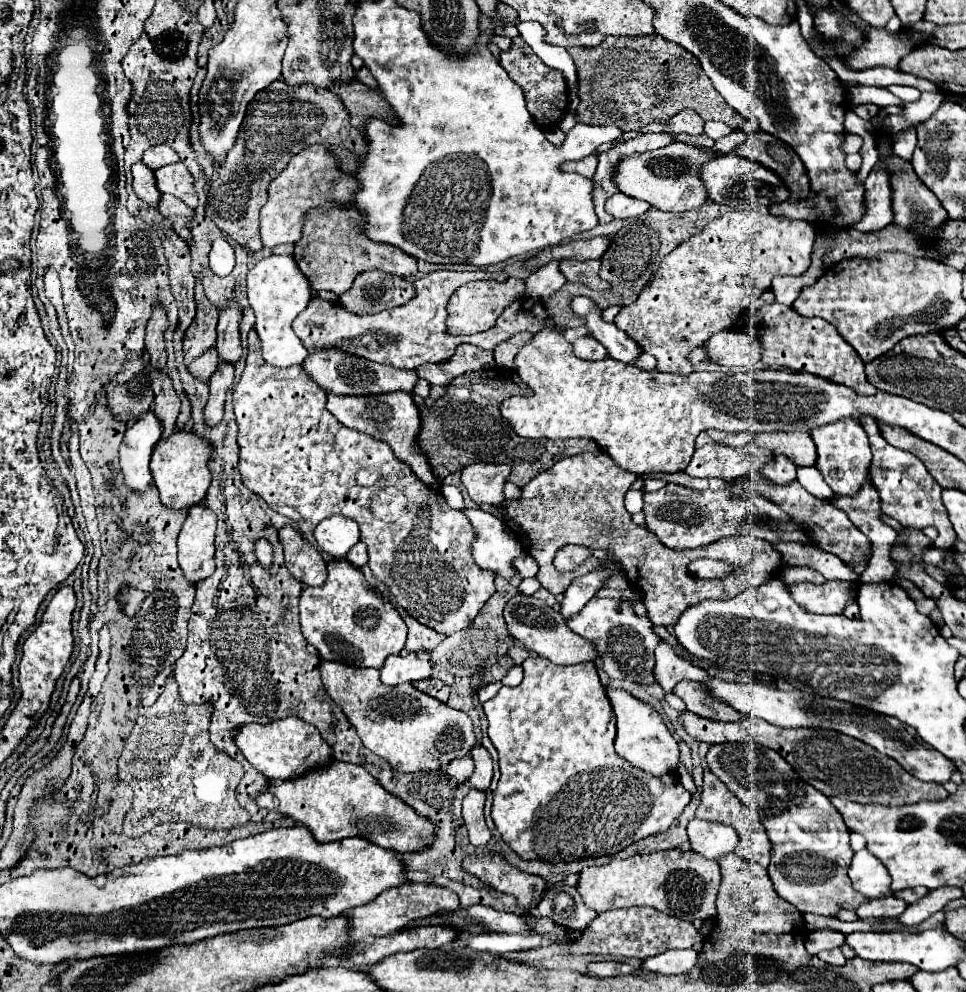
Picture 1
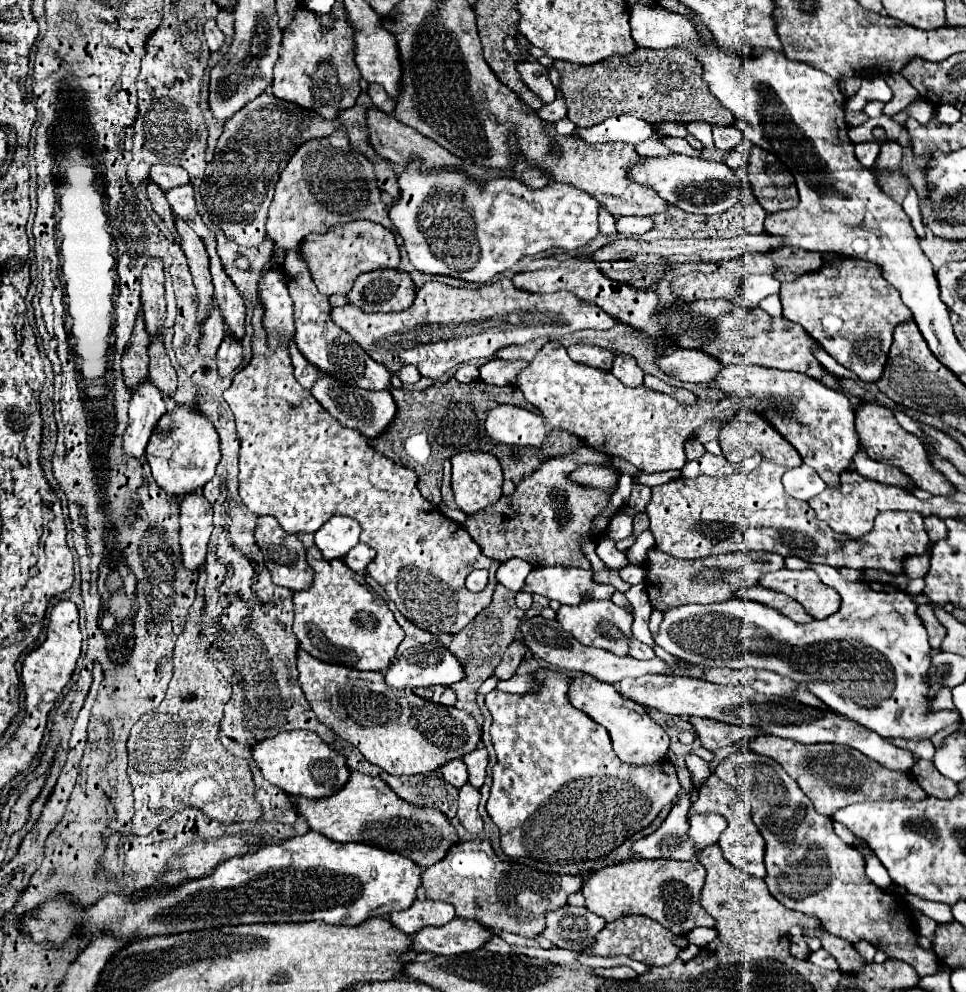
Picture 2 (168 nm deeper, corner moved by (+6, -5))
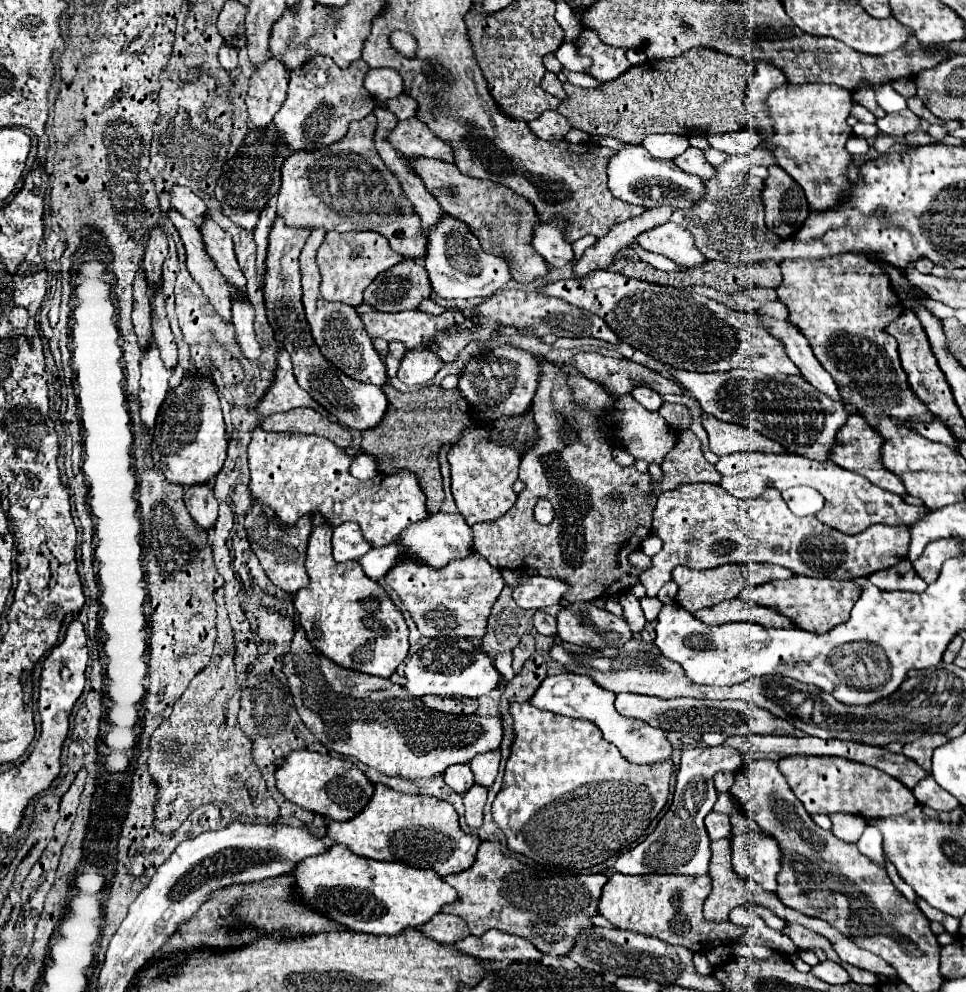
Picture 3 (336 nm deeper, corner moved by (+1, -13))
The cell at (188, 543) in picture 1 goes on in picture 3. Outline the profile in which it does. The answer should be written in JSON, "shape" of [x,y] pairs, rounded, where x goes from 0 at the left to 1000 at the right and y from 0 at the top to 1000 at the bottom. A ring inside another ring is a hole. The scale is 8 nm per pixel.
{"shape":[[[215,487],[195,491],[190,497],[190,507],[193,507],[197,519],[201,521],[201,525],[211,535],[222,531],[224,521],[226,521],[226,505]]]}

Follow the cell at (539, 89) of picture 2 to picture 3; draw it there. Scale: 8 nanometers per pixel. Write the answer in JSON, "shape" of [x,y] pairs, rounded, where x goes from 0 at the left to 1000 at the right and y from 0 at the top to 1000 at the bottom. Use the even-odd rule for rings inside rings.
{"shape":[[[565,74],[565,76],[563,76],[563,80],[561,80],[561,90],[565,90],[569,96],[573,96],[573,98],[580,100],[580,102],[586,100],[586,92],[584,92],[580,80],[578,80],[573,74]]]}

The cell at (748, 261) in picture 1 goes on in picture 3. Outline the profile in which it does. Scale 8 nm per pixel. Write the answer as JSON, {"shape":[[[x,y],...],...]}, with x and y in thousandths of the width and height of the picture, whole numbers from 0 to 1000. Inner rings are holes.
{"shape":[[[687,406],[685,412],[683,412],[683,418],[698,430],[698,432],[712,432],[716,422],[714,422],[714,416],[710,410],[706,408],[696,408],[696,406]]]}

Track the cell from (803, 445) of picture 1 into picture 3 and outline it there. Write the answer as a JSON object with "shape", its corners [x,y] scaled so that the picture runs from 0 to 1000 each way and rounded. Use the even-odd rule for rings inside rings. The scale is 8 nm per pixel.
{"shape":[[[727,418],[725,424],[735,441],[735,455],[741,457],[743,461],[756,459],[762,455],[789,455],[789,457],[812,455],[807,447],[801,447],[799,443],[793,443],[791,439],[785,439],[783,434],[770,428],[749,426],[735,418]]]}

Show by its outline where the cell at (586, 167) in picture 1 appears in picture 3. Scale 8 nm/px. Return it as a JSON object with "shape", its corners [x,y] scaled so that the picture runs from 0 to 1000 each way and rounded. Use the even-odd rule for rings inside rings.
{"shape":[[[433,160],[427,162],[427,166],[431,176],[437,178],[443,193],[453,201],[453,205],[458,205],[458,211],[464,217],[472,219],[474,223],[482,225],[489,237],[495,239],[503,255],[509,255],[526,263],[528,277],[532,283],[551,285],[557,279],[567,277],[569,273],[567,265],[549,247],[557,221],[553,209],[545,201],[540,201],[538,197],[516,184],[487,180],[478,176],[474,168],[468,164],[455,164],[451,160]]]}

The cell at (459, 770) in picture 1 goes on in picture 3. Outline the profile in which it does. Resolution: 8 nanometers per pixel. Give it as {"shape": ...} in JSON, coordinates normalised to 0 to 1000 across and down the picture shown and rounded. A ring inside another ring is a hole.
{"shape":[[[466,771],[460,777],[460,787],[472,799],[480,799],[491,791],[491,779],[487,771]]]}

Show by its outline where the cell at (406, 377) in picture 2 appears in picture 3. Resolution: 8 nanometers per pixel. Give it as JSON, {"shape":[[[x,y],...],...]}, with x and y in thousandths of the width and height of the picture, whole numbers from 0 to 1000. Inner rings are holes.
{"shape":[[[445,352],[422,354],[412,372],[412,382],[420,388],[439,388],[460,370],[458,362]]]}

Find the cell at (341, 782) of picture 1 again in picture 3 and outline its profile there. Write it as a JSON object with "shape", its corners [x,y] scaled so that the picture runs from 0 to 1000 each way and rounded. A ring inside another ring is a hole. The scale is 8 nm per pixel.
{"shape":[[[389,791],[387,805],[383,805],[379,818],[369,822],[366,828],[340,828],[340,844],[358,852],[373,864],[449,876],[458,884],[484,876],[491,870],[495,852],[499,850],[495,842],[489,844],[478,838],[474,820],[466,809],[451,803],[414,799],[400,791]]]}

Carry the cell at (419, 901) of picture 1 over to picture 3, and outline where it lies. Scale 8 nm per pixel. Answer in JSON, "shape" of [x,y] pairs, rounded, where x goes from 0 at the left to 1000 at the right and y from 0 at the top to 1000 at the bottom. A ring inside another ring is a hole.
{"shape":[[[455,920],[445,930],[441,930],[441,934],[437,934],[437,941],[460,953],[470,953],[472,949],[487,943],[482,928],[464,920]]]}

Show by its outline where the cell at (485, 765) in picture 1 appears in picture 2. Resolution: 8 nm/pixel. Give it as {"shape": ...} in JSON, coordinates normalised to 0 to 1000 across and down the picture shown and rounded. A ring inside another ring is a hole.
{"shape":[[[494,753],[492,757],[483,759],[479,763],[481,771],[483,771],[483,777],[486,777],[486,789],[492,793],[492,795],[498,795],[500,787],[502,787],[502,775],[504,775],[504,767],[506,767],[506,761],[502,757],[502,753]]]}

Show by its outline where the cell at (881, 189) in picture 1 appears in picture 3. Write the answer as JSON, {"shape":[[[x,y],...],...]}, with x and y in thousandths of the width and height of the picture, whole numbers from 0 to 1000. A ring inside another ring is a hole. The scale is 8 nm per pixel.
{"shape":[[[950,128],[948,132],[942,132],[936,138],[938,138],[938,146],[942,146],[942,148],[959,146],[959,144],[965,144],[965,140],[967,140],[967,138],[963,138],[963,134],[957,128]]]}

